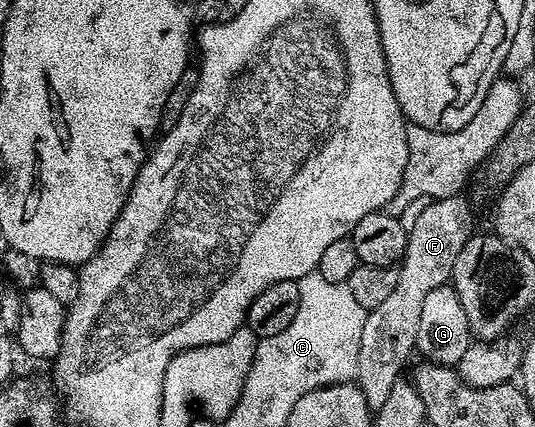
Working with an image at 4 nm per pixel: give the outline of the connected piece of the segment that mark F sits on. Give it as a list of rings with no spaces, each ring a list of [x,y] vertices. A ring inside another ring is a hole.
[[[463,195],[440,197],[428,200],[422,206],[424,209],[416,215],[415,222],[410,222],[407,230],[407,246],[398,266],[397,284],[379,306],[368,312],[365,328],[361,330],[361,348],[357,351],[355,381],[372,411],[385,407],[385,398],[393,391],[393,383],[404,374],[403,364],[416,352],[417,327],[421,327],[421,307],[425,298],[429,291],[450,282],[453,263],[457,263],[461,247],[465,247],[476,228],[475,213],[465,198]]]

